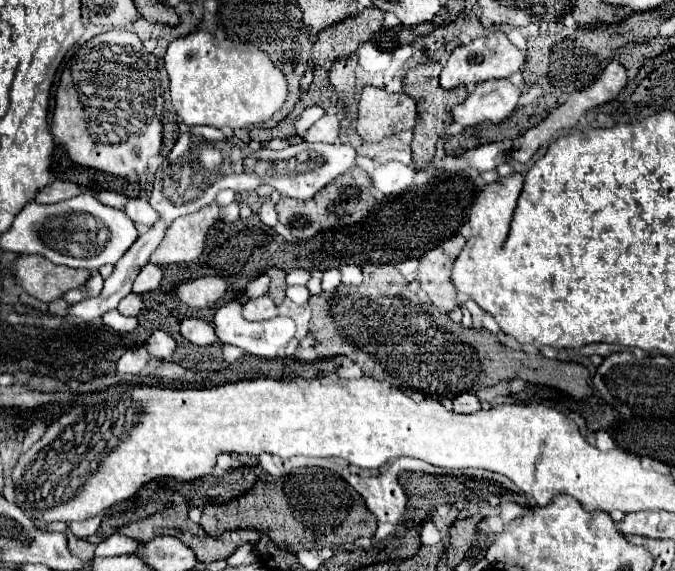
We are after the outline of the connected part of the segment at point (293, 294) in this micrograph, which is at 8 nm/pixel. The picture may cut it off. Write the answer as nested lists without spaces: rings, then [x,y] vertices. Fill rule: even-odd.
[[[287,286],[287,296],[295,302],[295,304],[299,304],[299,306],[303,306],[303,304],[307,304],[309,302],[309,290],[305,288],[305,286]]]

